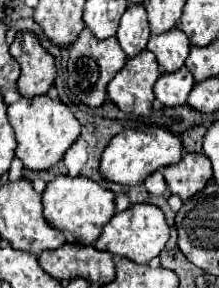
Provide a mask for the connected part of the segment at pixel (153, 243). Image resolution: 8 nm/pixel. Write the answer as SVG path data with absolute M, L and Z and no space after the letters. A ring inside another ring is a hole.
M133 205L123 213L113 215L113 219L105 225L101 237L95 241L95 249L109 251L117 257L131 259L133 263L149 263L153 257L157 257L165 243L169 239L169 225L165 221L165 215L155 205Z

